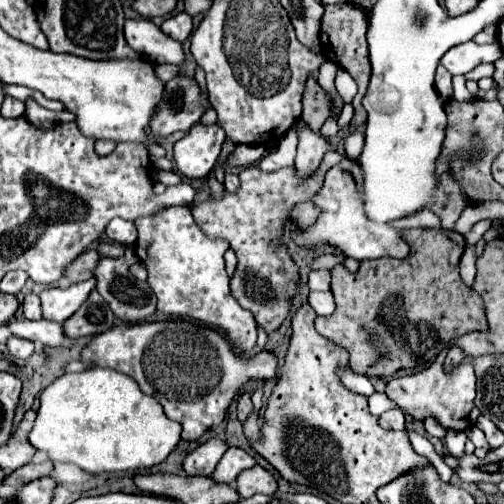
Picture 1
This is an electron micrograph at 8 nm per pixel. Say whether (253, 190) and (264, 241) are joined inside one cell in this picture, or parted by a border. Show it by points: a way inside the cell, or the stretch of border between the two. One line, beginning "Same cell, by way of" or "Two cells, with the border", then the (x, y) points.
Same cell, by way of (262, 233), (267, 239)

